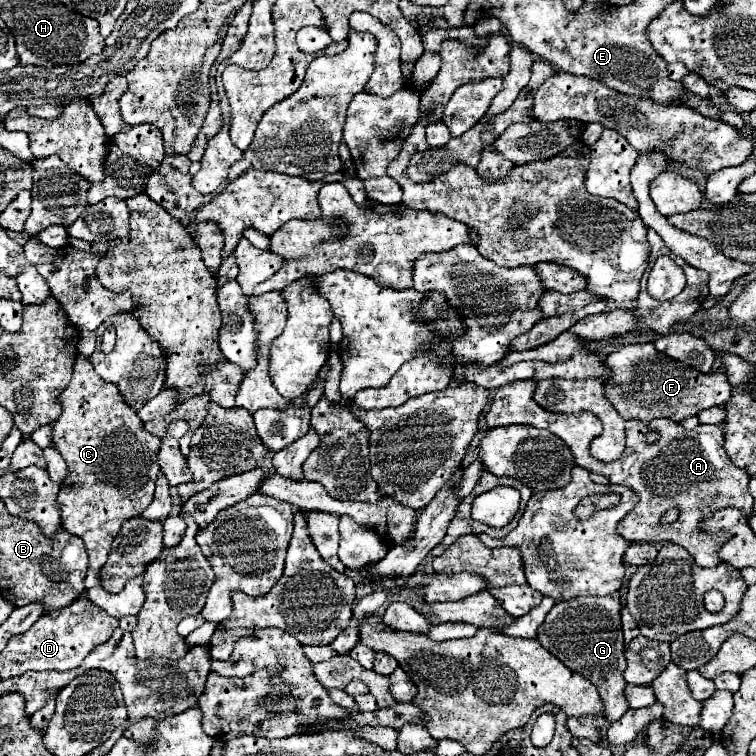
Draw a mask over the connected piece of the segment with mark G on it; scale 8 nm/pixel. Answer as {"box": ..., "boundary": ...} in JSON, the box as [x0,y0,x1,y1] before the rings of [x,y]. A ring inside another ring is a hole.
{"box":[538,593,628,721],"boundary":[[[620,593],[602,595],[602,597],[576,597],[574,601],[560,601],[546,615],[544,623],[538,629],[538,641],[556,655],[568,669],[584,675],[592,685],[598,687],[598,693],[604,701],[604,715],[610,721],[620,719],[628,711],[624,699],[624,635],[620,629]]]}

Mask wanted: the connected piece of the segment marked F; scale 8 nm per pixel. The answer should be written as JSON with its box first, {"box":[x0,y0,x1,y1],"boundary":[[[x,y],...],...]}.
{"box":[604,343,732,421],"boundary":[[[652,343],[624,345],[614,349],[608,353],[604,363],[612,369],[612,375],[604,379],[606,397],[624,419],[640,417],[642,421],[650,421],[656,417],[668,417],[672,421],[682,421],[684,417],[698,415],[704,409],[730,401],[732,387],[722,371],[696,373],[696,369],[656,351]]]}

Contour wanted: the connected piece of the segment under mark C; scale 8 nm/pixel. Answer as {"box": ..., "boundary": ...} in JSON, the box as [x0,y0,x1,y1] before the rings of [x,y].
{"box":[52,357,160,589],"boundary":[[[80,357],[76,359],[72,381],[60,393],[58,401],[62,405],[62,415],[52,423],[52,445],[68,463],[68,475],[62,481],[56,501],[60,505],[64,529],[78,535],[86,545],[90,567],[84,583],[86,583],[86,589],[90,589],[100,583],[98,571],[106,563],[110,543],[120,531],[120,525],[124,523],[124,519],[140,515],[152,503],[156,475],[160,471],[156,465],[156,449],[160,449],[160,437],[144,429],[142,419],[124,401],[118,385],[98,377],[88,359],[80,359]]]}

